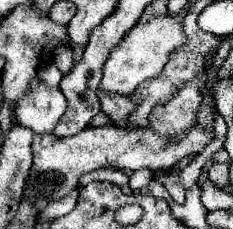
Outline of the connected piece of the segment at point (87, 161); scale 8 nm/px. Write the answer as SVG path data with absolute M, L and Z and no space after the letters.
M116 125L86 127L84 131L72 137L34 135L32 139L34 163L26 179L22 197L32 201L34 209L40 213L52 201L58 201L70 195L78 187L78 179L82 173L88 173L100 167L112 167L126 173L132 173L142 167L152 169L152 171L168 171L182 157L200 153L212 141L212 137L214 133L206 133L204 129L200 129L200 125L196 125L196 129L188 133L188 137L180 137L180 141L156 141L156 137L148 133L148 129L138 129L136 133L128 133L128 129L120 129Z

